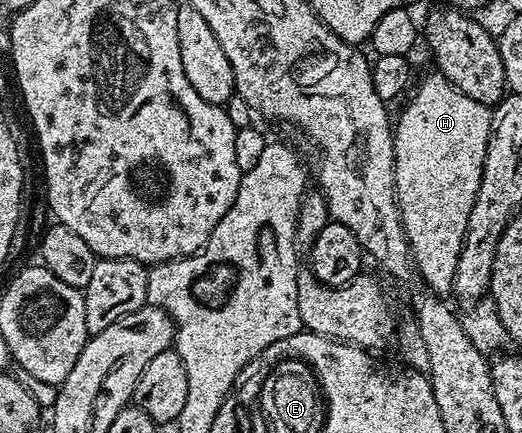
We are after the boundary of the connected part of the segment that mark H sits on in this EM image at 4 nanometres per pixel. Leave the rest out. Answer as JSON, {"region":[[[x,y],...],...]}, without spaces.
{"region":[[[431,73],[426,80],[413,92],[414,97],[410,105],[403,111],[402,117],[397,118],[394,133],[394,191],[398,195],[398,211],[402,215],[402,224],[406,230],[406,236],[410,242],[410,254],[414,256],[414,266],[417,274],[422,275],[421,282],[429,287],[437,295],[446,297],[454,290],[454,278],[456,277],[456,267],[460,265],[460,253],[462,252],[462,242],[466,239],[469,218],[472,217],[472,207],[476,205],[476,195],[480,193],[480,179],[484,173],[484,157],[488,149],[490,140],[490,120],[492,118],[491,108],[480,105],[480,101],[472,101],[460,89],[451,85],[443,75]]]}

